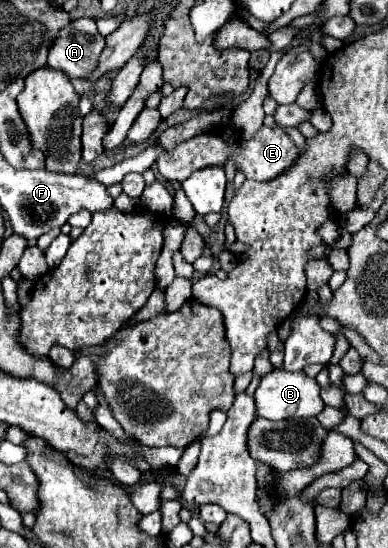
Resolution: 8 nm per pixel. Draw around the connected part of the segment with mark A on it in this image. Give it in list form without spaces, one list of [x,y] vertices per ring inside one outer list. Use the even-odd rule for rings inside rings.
[[[76,18],[60,28],[48,50],[48,66],[62,70],[68,78],[84,78],[94,72],[104,38],[90,18]]]

